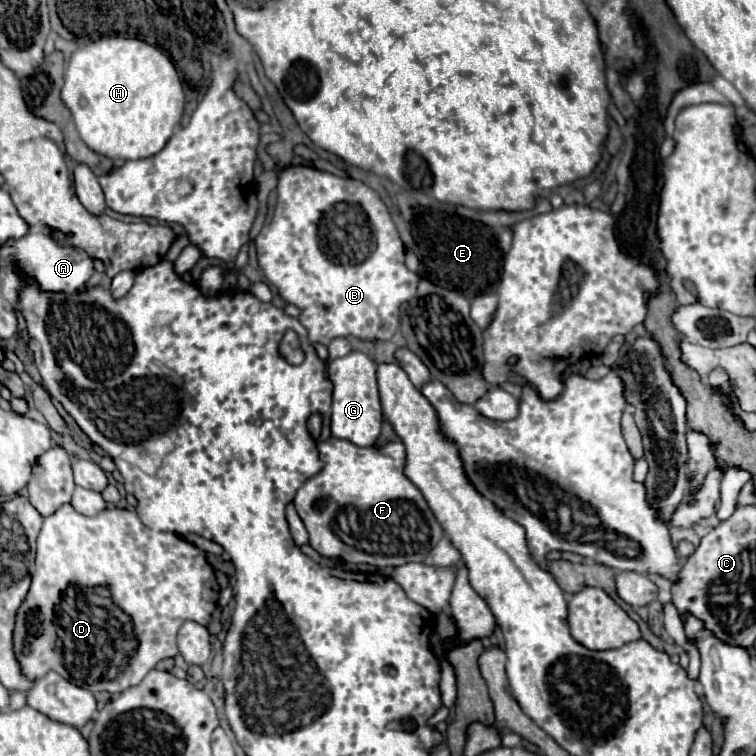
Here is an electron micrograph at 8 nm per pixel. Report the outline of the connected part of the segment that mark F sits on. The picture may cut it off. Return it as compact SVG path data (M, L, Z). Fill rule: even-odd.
M329 438L319 444L323 470L307 480L295 494L295 508L303 520L311 546L325 558L337 558L349 564L371 564L377 568L423 562L433 546L443 538L443 528L429 510L419 488L405 476L403 442L387 442L381 448L359 448L347 440ZM381 450L393 450L393 458Z

